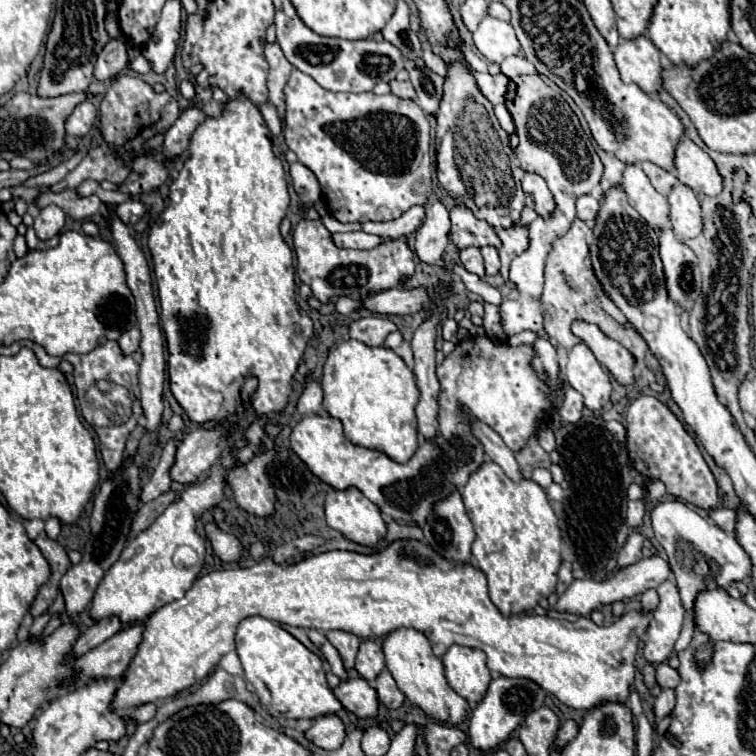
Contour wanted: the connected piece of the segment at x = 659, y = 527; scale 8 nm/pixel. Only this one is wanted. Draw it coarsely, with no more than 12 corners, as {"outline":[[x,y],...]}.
{"outline":[[683,501],[649,507],[687,609],[675,651],[695,633],[695,595],[751,575],[733,535]]}

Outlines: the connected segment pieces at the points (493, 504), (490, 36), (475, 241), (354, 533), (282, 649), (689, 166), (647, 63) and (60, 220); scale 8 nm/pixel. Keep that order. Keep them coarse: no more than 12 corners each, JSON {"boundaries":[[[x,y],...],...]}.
{"boundaries":[[[487,459],[461,495],[503,615],[555,593],[557,515]],[[487,15],[473,33],[491,61],[517,55],[521,45],[511,23]],[[465,207],[451,211],[451,239],[459,249],[501,249],[487,221]],[[355,487],[327,493],[329,527],[361,545],[387,531]],[[271,619],[239,623],[251,691],[277,719],[343,707],[321,659]],[[689,137],[675,151],[675,175],[695,193],[719,195],[715,161]],[[647,37],[621,41],[615,63],[623,83],[663,89],[661,51]],[[49,205],[35,217],[33,229],[41,241],[61,231],[65,213]]]}

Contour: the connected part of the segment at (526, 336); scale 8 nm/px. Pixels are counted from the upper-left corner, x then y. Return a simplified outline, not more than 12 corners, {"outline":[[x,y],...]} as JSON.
{"outline":[[523,331],[511,337],[508,342],[512,346],[532,344],[538,334]]}

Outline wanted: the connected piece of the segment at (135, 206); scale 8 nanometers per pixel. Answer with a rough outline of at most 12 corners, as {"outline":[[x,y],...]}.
{"outline":[[127,199],[115,213],[127,225],[135,225],[145,215],[139,199]]}

